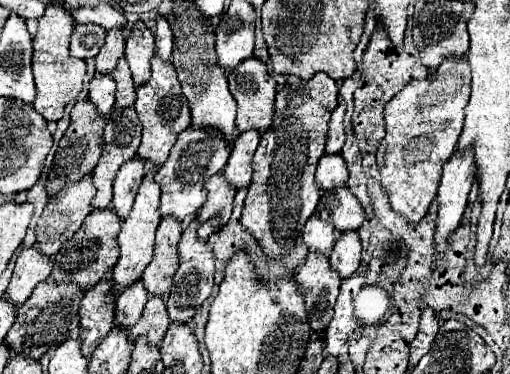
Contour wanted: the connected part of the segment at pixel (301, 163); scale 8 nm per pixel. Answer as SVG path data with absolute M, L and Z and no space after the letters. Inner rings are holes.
M316 73L312 79L302 79L296 75L290 75L284 83L284 87L276 95L276 113L270 129L262 133L260 145L254 155L254 177L252 185L248 187L248 197L244 201L242 211L242 225L258 239L258 243L264 247L268 259L284 259L292 247L294 241L300 237L304 223L314 213L318 199L322 191L316 185L314 173L320 157L326 149L326 133L330 115L338 105L338 87L336 81L330 79L326 73Z

